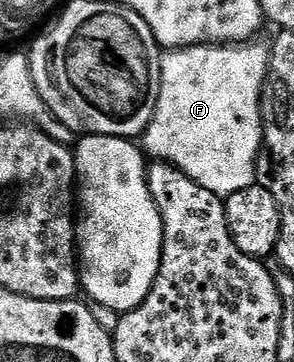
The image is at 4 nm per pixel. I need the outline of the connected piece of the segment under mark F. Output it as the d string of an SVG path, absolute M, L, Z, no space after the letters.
M257 44L187 46L166 53L161 59L161 91L157 107L143 135L143 146L154 159L168 162L183 171L195 184L228 196L254 185L257 178L257 153L263 150L261 91L269 72L269 50Z

